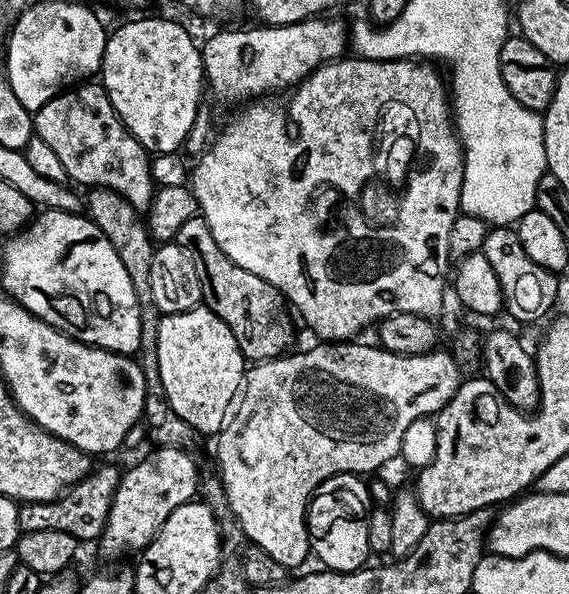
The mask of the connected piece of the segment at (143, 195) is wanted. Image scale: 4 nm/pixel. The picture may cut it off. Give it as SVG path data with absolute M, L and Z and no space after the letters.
M101 83L75 84L48 99L44 107L33 110L32 116L35 134L44 139L44 143L48 143L52 151L56 151L56 156L59 157L60 163L64 163L64 171L71 182L79 181L80 184L86 185L85 187L111 189L123 196L139 214L149 214L150 204L156 192L156 182L150 166L151 154L147 153L146 148L126 130Z

